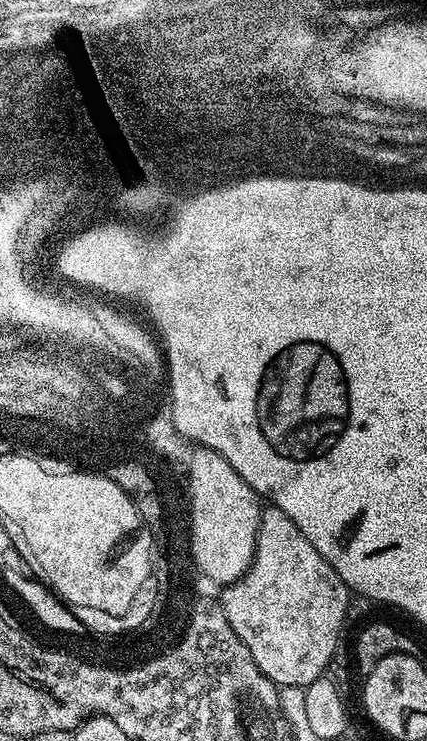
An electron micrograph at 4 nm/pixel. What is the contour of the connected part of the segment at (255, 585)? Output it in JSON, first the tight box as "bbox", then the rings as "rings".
{"bbox":[218,506,350,688],"rings":[[[271,506],[260,513],[260,525],[256,535],[256,553],[252,558],[252,566],[245,572],[241,580],[227,585],[218,596],[218,603],[223,608],[234,634],[242,638],[246,650],[250,650],[250,658],[262,670],[266,678],[270,678],[277,686],[298,686],[304,688],[320,676],[325,675],[328,663],[336,652],[336,643],[340,640],[340,631],[344,628],[344,615],[348,612],[348,596],[350,590],[338,578],[338,574],[306,542],[306,534],[294,526],[294,522],[282,510]]]}

